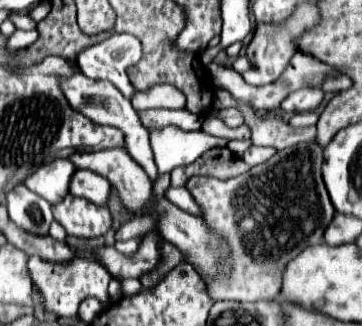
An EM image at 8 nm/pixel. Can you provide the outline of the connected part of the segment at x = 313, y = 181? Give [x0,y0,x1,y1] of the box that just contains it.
[187,139,335,301]

